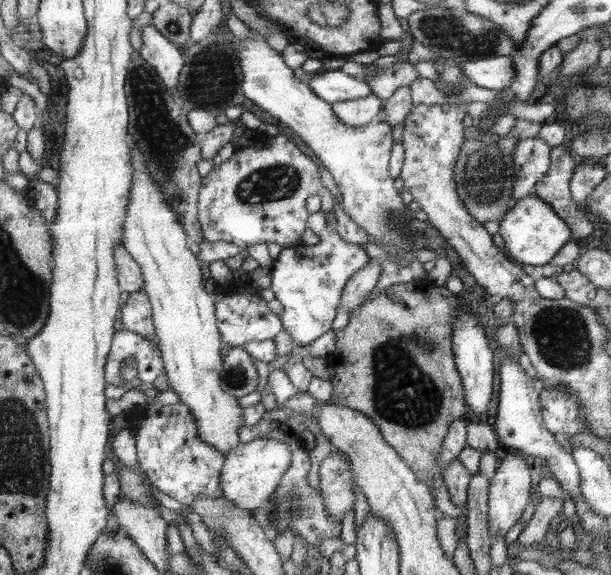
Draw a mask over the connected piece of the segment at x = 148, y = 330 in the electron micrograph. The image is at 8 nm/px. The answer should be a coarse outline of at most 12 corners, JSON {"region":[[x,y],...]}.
{"region":[[142,290],[130,294],[120,321],[159,348],[152,306]]}

